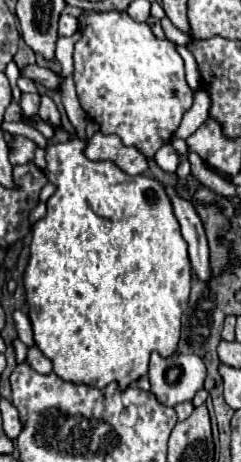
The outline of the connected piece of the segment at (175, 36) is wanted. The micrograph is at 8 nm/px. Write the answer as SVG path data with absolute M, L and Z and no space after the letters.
M163 18L163 20L161 20L161 26L163 26L163 30L165 30L165 36L167 36L171 42L181 44L181 46L187 46L189 36L185 36L181 30L177 30L177 28L169 22L169 18Z

